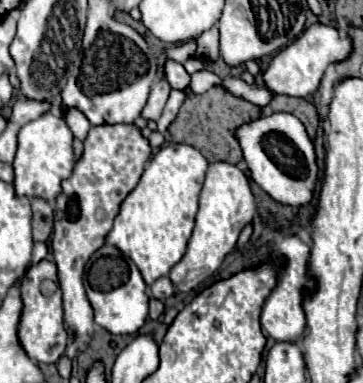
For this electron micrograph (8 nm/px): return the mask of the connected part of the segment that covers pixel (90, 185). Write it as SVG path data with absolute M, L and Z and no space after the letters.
M100 125L92 127L84 141L84 155L76 161L74 173L62 183L62 195L54 205L52 255L58 267L58 279L64 301L64 325L72 333L66 345L66 355L74 359L86 351L94 335L94 319L86 301L82 275L86 261L104 245L104 237L112 229L112 221L120 211L124 197L138 185L140 175L150 159L150 143L140 129L130 125Z

